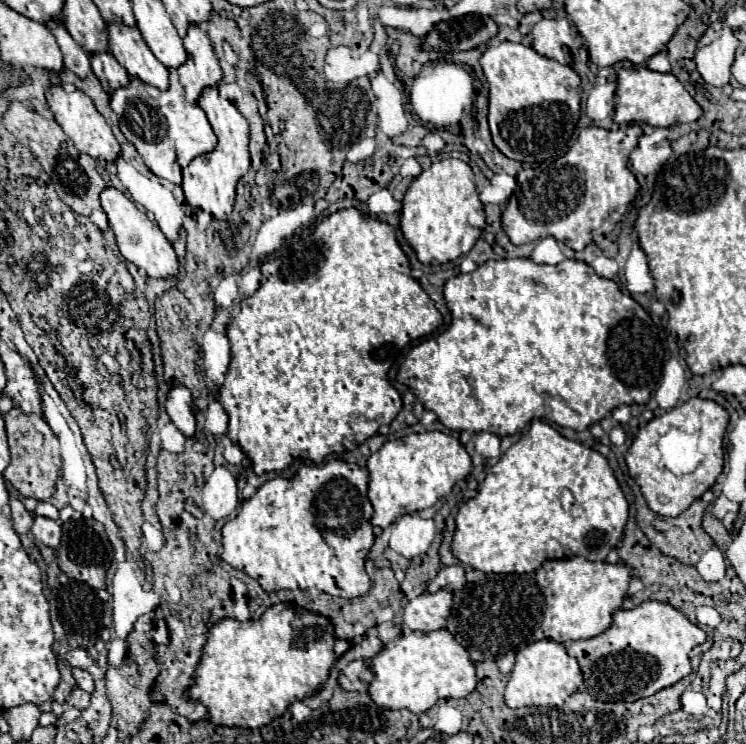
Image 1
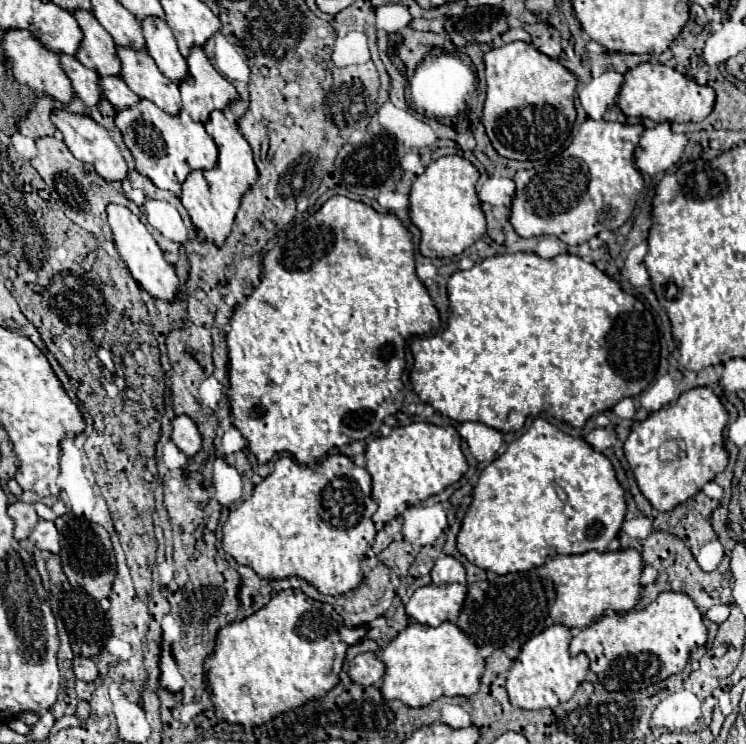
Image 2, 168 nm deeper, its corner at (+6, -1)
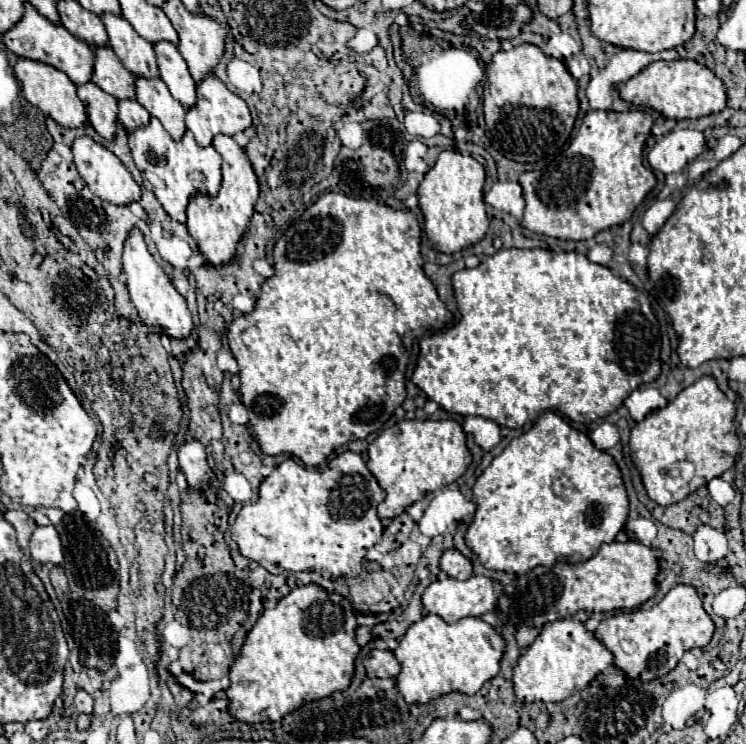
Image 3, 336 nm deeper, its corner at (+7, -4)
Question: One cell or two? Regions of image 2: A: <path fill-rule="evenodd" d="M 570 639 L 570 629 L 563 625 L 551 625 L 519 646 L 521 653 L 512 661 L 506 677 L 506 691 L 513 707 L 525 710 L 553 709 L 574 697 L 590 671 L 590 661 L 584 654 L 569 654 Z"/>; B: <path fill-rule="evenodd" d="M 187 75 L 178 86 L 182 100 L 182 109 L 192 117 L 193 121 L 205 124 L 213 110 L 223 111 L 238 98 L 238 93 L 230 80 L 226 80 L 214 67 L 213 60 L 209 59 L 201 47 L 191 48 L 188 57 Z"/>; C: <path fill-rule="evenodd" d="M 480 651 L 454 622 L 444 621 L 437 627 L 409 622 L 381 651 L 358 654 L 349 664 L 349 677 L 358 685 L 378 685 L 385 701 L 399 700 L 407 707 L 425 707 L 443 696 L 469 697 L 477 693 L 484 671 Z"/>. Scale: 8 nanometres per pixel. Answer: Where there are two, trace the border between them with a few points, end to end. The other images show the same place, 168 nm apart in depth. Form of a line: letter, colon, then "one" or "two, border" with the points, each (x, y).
A: one
B: one
C: two, border (376, 653), (376, 657), (384, 665), (384, 673), (378, 685)

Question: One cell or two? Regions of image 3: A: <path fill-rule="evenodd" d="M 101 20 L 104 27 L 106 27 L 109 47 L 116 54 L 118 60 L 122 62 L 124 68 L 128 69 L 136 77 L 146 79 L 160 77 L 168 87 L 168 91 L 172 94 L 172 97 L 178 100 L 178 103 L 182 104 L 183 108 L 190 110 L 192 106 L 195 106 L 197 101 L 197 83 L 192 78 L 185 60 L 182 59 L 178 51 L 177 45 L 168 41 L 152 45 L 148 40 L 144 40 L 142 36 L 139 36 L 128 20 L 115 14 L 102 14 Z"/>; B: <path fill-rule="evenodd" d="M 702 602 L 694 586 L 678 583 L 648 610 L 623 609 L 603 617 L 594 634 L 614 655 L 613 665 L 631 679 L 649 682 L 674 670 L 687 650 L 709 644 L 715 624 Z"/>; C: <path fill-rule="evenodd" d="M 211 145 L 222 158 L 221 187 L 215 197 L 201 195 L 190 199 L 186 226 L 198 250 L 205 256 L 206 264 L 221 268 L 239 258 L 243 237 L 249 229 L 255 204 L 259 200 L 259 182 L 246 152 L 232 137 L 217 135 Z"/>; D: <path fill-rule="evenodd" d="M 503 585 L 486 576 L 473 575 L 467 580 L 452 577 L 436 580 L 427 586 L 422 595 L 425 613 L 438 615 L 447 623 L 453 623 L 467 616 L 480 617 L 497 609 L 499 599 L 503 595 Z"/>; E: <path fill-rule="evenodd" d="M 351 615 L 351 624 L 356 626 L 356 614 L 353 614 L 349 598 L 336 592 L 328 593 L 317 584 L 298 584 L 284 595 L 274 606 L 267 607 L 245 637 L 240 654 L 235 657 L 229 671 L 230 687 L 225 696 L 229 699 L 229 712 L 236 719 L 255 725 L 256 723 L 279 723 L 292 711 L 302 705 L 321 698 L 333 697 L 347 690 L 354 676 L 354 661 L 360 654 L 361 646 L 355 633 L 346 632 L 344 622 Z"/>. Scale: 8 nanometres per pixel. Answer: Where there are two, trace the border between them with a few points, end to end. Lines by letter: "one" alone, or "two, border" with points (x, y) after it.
A: two, border (153, 45), (156, 61), (159, 76)
B: one
C: one
D: one
E: one

